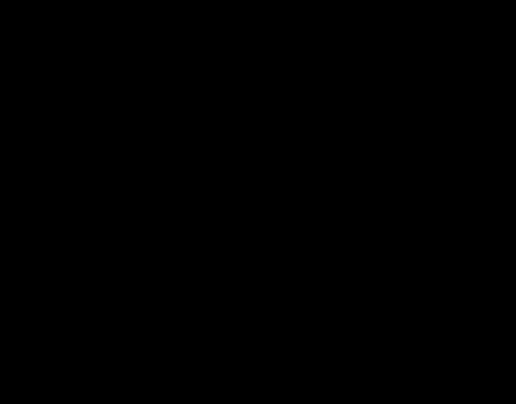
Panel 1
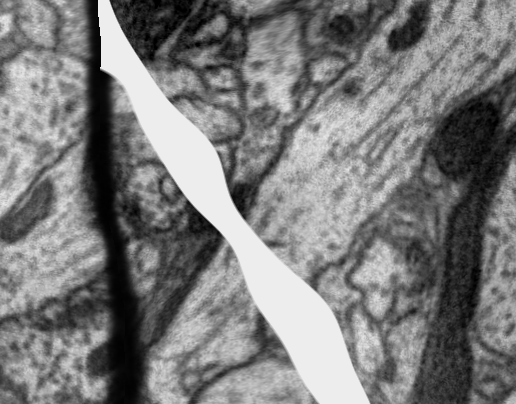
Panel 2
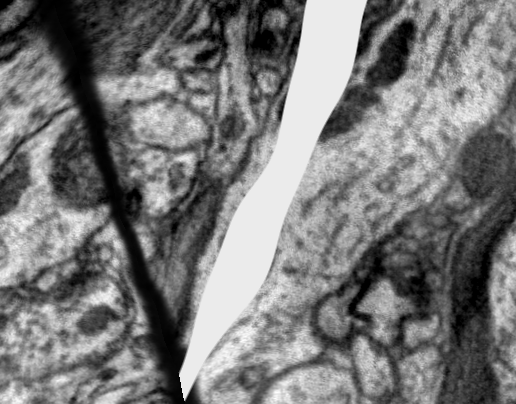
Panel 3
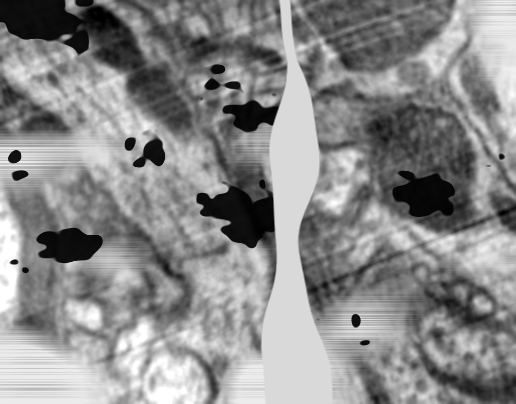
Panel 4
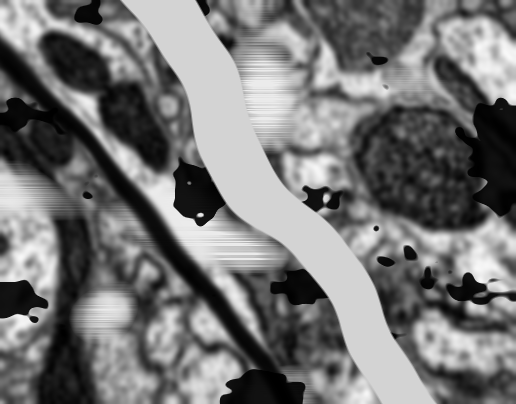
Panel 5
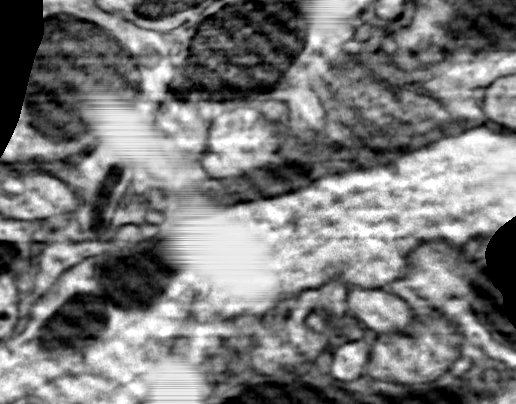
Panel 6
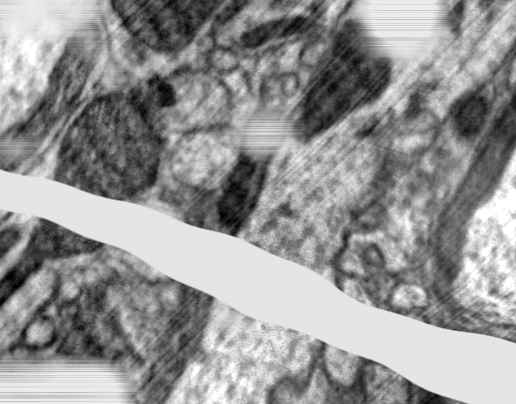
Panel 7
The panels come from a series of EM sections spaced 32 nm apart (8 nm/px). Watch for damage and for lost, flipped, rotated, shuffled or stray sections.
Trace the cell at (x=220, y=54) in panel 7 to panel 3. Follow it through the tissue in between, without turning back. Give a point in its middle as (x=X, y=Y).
(x=194, y=80)

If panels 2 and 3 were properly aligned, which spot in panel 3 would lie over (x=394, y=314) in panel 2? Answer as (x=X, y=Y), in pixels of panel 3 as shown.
(x=404, y=343)

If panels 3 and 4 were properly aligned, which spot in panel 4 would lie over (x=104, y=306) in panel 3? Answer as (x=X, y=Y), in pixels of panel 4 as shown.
(x=433, y=327)

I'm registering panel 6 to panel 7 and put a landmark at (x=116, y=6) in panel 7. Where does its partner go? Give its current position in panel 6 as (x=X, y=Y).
(x=110, y=32)

